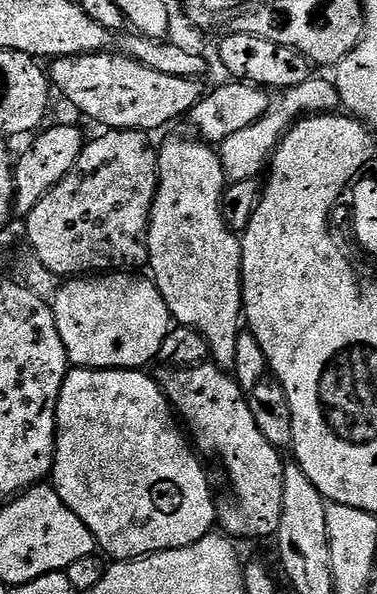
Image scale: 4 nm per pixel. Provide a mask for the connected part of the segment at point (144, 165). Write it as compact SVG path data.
M108 129L100 134L104 135L98 136L97 139L89 138L85 142L84 148L78 153L78 161L74 161L74 169L70 169L70 173L66 173L66 177L62 177L62 181L58 181L58 185L54 185L26 216L25 223L28 224L25 225L24 231L28 234L27 246L36 254L38 261L42 261L42 265L46 265L46 269L50 269L50 273L54 273L57 277L88 277L93 273L136 273L148 267L148 222L152 216L156 186L160 180L158 151L155 146L152 148L153 136L142 130L114 131Z

